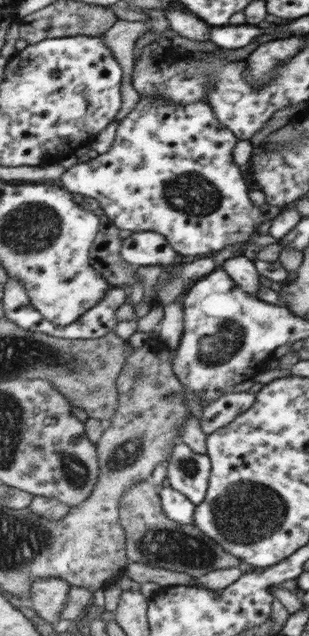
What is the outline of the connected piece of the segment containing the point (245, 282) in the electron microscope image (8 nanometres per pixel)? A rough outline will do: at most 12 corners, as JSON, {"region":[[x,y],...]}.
{"region":[[239,251],[223,257],[226,270],[247,294],[257,297],[261,278],[254,261]]}

